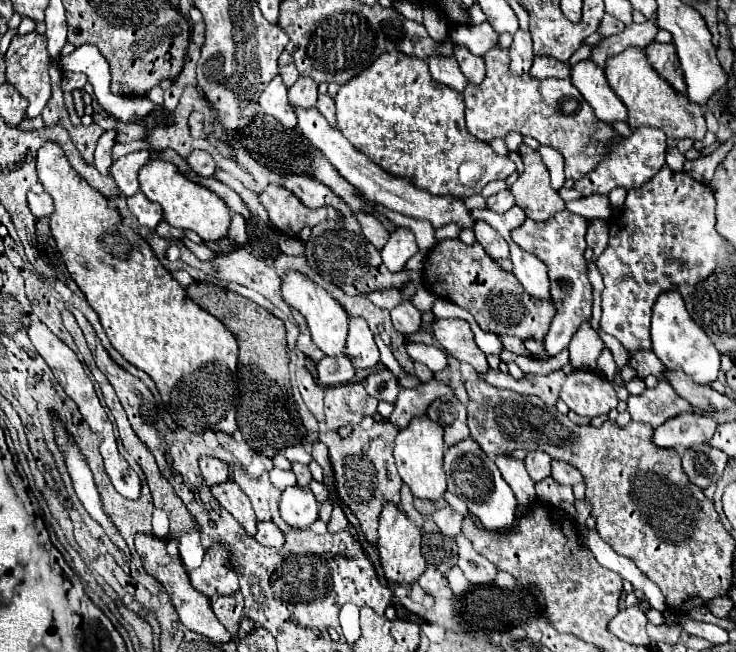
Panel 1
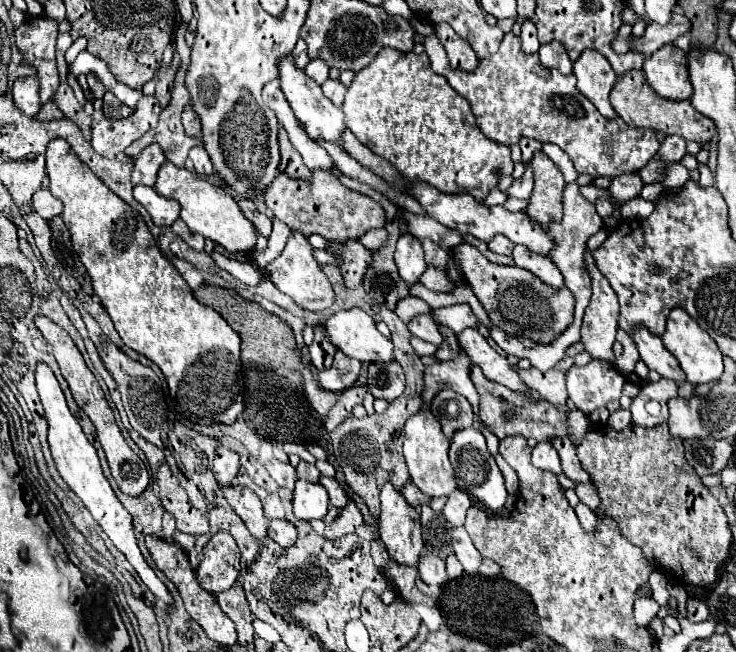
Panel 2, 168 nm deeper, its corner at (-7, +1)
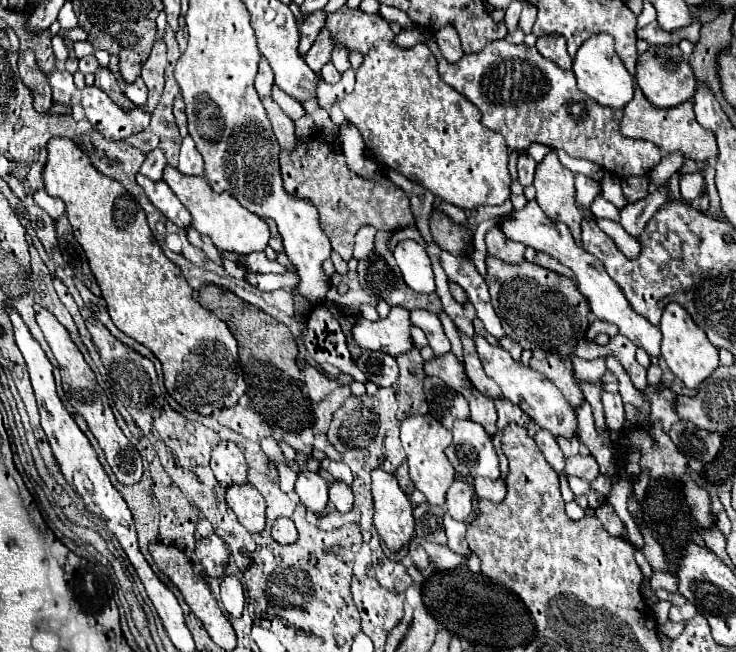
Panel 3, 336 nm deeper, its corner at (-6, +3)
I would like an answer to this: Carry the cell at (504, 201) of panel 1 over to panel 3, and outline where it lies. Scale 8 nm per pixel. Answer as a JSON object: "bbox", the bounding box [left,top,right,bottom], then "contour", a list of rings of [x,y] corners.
{"bbox":[518,154,536,186],"contour":[[[520,154],[518,156],[518,180],[522,186],[530,186],[532,180],[534,180],[534,168],[536,168],[536,162],[528,156],[528,154]]]}

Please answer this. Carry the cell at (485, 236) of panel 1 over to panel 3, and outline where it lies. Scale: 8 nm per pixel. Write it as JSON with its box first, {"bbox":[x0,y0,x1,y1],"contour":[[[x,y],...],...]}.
{"bbox":[486,228,524,264],"contour":[[[492,228],[486,234],[486,246],[488,254],[496,256],[508,264],[520,264],[524,260],[524,244],[518,244],[514,240],[508,240],[500,228]]]}

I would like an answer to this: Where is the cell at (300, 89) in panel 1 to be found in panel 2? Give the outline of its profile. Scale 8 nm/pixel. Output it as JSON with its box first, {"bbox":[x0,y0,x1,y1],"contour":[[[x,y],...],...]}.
{"bbox":[305,60,329,84],"contour":[[[311,60],[307,64],[307,68],[305,68],[305,74],[309,78],[313,78],[317,84],[323,84],[325,78],[329,78],[329,68],[327,68],[327,64],[323,60]]]}

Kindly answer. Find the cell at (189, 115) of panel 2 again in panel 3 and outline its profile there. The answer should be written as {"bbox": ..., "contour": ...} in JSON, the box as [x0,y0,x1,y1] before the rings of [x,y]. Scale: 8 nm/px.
{"bbox":[174,94,188,138],"contour":[[[180,94],[174,100],[174,116],[176,116],[176,126],[178,126],[180,134],[182,134],[182,138],[186,138],[188,136],[188,130],[186,130],[186,114],[184,114],[184,100],[182,100]]]}

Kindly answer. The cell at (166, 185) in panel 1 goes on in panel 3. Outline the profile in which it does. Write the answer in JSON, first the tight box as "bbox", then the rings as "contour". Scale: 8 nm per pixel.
{"bbox":[162,166,270,254],"contour":[[[166,166],[162,180],[170,186],[170,190],[178,196],[178,200],[192,214],[192,218],[194,218],[192,228],[196,228],[200,234],[210,236],[212,242],[216,244],[216,248],[220,248],[222,252],[250,254],[250,252],[264,250],[268,246],[268,240],[270,240],[268,224],[262,218],[258,218],[256,214],[252,214],[250,210],[244,210],[242,204],[228,192],[220,192],[220,194],[212,192],[204,176],[186,176],[186,174],[178,172],[176,168]]]}

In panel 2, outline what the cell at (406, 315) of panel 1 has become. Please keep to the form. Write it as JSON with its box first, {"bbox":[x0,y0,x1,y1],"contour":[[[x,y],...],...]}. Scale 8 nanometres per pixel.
{"bbox":[409,314,441,346],"contour":[[[421,314],[421,316],[415,316],[411,322],[409,322],[409,332],[417,338],[423,338],[435,346],[441,346],[441,334],[439,334],[439,328],[437,324],[433,322],[433,318],[429,314]]]}

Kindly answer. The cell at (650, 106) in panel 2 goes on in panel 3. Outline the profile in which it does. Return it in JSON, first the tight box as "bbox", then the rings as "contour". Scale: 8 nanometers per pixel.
{"bbox":[620,86,718,166],"contour":[[[638,86],[634,90],[634,98],[624,108],[624,118],[622,118],[620,130],[628,138],[640,138],[640,140],[648,140],[648,142],[656,144],[664,154],[682,152],[686,160],[694,160],[700,166],[704,166],[710,158],[714,158],[718,154],[716,138],[712,136],[710,130],[704,130],[696,122],[696,116],[694,116],[694,110],[692,110],[690,102],[684,102],[684,104],[676,106],[676,108],[660,110],[660,108],[654,108],[646,100],[646,96],[640,92]]]}

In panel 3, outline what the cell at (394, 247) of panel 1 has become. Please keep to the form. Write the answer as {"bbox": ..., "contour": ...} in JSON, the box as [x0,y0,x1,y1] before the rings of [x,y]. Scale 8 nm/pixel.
{"bbox":[394,240,436,294],"contour":[[[402,240],[394,248],[394,258],[396,258],[398,266],[400,266],[404,282],[414,292],[420,292],[420,294],[436,292],[432,262],[430,262],[426,250],[418,242]]]}

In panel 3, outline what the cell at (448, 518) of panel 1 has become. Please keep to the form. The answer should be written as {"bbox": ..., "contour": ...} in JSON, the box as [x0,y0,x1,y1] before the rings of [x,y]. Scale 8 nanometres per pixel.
{"bbox":[446,478,474,520],"contour":[[[456,478],[446,494],[446,510],[456,520],[466,520],[472,514],[472,500],[474,500],[472,482]]]}

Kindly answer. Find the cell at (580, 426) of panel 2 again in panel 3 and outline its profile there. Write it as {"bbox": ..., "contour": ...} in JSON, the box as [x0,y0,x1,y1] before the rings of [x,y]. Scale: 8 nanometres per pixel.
{"bbox":[558,438,582,458],"contour":[[[558,438],[558,444],[560,444],[560,448],[562,448],[562,452],[564,452],[566,458],[576,456],[576,454],[582,452],[578,438]]]}

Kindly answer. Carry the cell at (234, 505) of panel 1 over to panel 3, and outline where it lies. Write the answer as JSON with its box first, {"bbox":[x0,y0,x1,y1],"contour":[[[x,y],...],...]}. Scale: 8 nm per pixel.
{"bbox":[226,484,264,532],"contour":[[[232,484],[226,490],[226,504],[234,510],[238,522],[250,532],[262,532],[264,530],[264,498],[262,494],[250,486],[250,484]]]}

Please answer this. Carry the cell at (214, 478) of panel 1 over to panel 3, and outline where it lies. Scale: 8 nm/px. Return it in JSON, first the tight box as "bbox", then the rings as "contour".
{"bbox":[210,440,248,488],"contour":[[[222,440],[212,448],[210,468],[214,472],[214,478],[224,488],[230,484],[246,484],[248,464],[244,460],[244,454],[234,442]]]}

